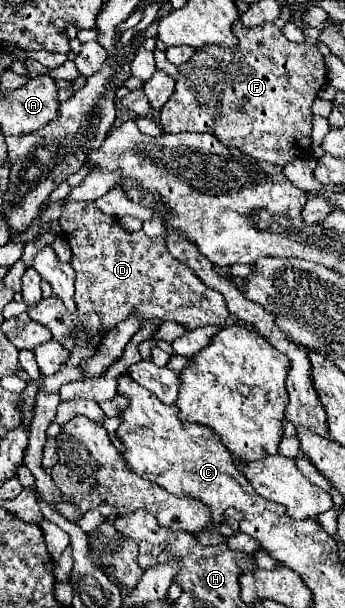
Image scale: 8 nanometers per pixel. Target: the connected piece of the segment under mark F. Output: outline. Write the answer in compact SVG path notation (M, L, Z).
M238 21L234 23L234 35L238 37L238 47L228 49L208 45L198 49L188 63L178 67L180 75L176 79L176 89L160 111L160 127L164 133L212 133L220 139L222 145L236 147L246 155L254 155L254 159L262 159L274 165L286 165L296 157L308 155L312 133L310 109L318 91L326 85L322 53L314 45L288 41L274 23L244 27L242 21Z

